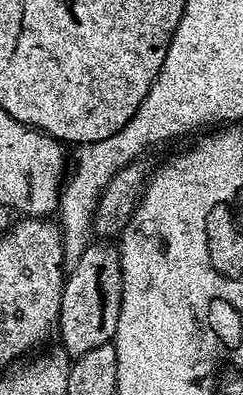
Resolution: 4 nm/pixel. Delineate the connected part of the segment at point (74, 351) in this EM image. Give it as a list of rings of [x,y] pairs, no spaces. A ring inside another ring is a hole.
[[[96,240],[82,252],[74,272],[66,275],[58,335],[63,353],[73,359],[82,357],[116,337],[118,312],[122,312],[122,268],[120,251],[111,241]],[[112,245],[112,246],[111,246]]]

